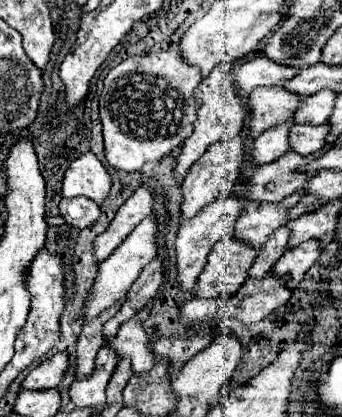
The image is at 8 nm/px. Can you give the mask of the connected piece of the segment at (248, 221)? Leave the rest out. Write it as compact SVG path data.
M293 193L289 199L281 203L259 203L245 209L237 221L235 237L249 245L261 247L269 241L269 237L291 219L287 217L289 207L297 205L305 193Z

